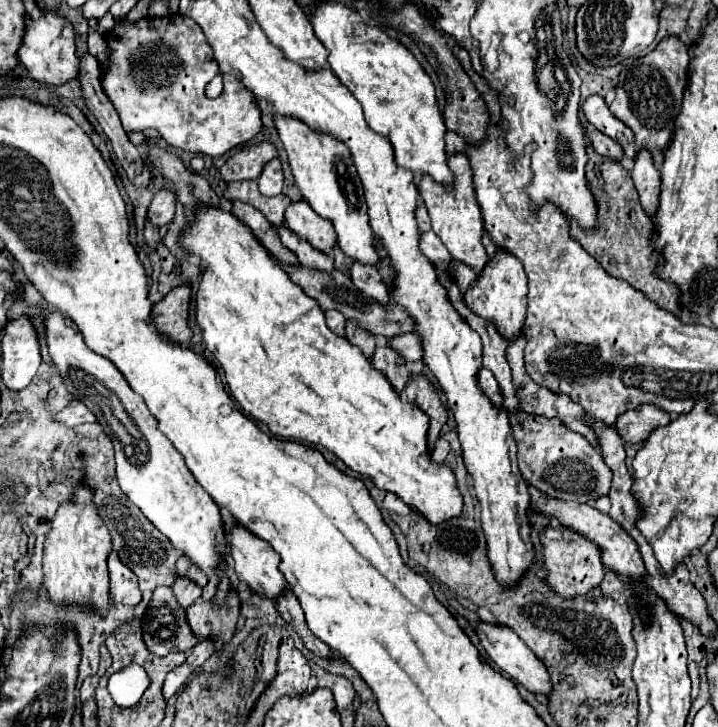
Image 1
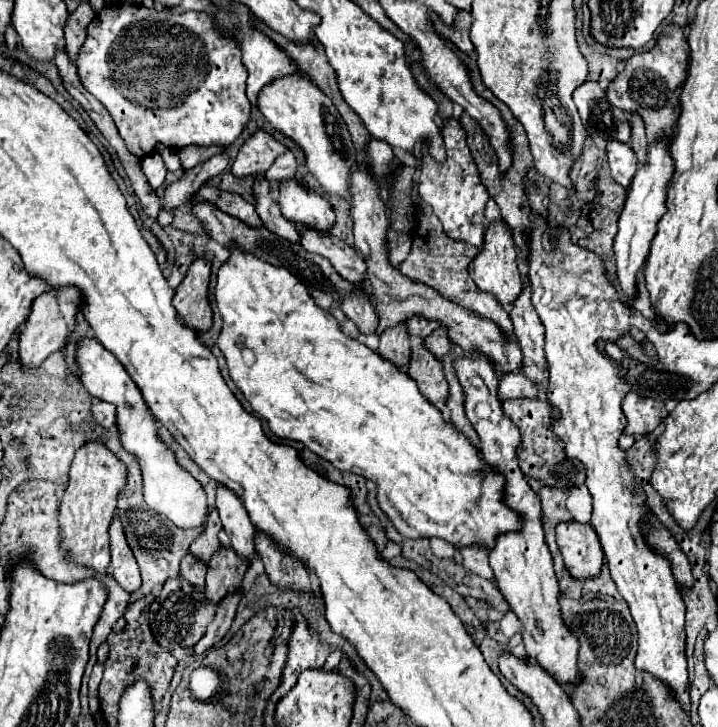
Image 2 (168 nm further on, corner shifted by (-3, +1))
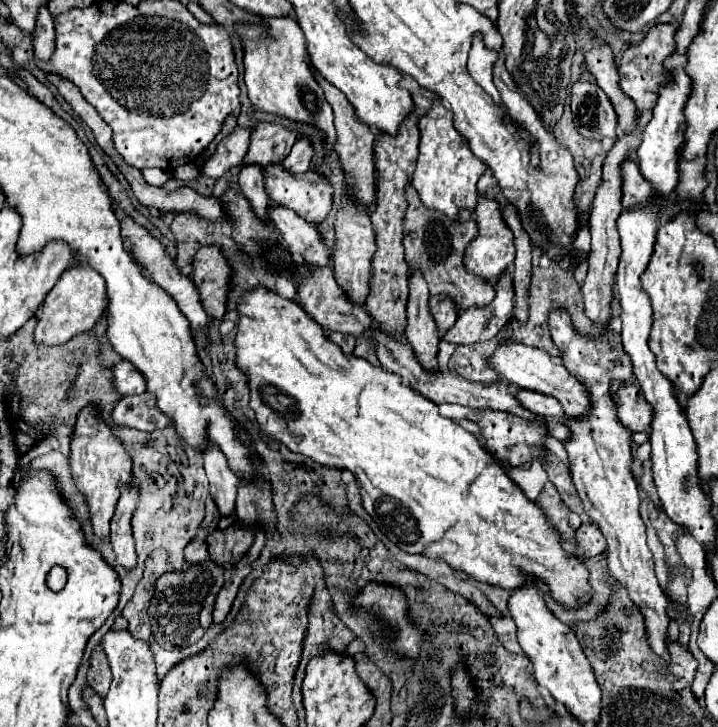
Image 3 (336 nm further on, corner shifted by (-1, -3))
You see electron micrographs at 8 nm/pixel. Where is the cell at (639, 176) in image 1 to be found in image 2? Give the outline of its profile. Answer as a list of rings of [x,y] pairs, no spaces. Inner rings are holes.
[[[632,115],[630,117],[630,127],[632,127],[632,137],[630,137],[630,147],[634,149],[634,153],[638,155],[638,161],[642,163],[644,157],[646,157],[646,147],[648,147],[648,141],[646,141],[646,131],[644,131],[644,121],[642,117],[638,115]]]

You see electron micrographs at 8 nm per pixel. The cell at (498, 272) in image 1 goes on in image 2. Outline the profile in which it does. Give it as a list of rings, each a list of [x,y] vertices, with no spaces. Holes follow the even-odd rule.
[[[492,221],[484,233],[484,245],[480,253],[474,257],[470,265],[470,277],[478,285],[478,289],[492,293],[502,305],[512,303],[520,291],[522,291],[522,275],[518,269],[518,255],[516,255],[516,245],[512,241],[510,227],[504,225],[502,221]]]

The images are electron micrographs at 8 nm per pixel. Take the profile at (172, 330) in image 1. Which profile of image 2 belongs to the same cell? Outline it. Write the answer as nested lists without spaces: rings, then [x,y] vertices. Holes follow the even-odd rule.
[[[204,257],[196,259],[174,295],[174,307],[178,315],[198,333],[212,327],[212,307],[208,301],[210,269],[210,261],[206,261]]]

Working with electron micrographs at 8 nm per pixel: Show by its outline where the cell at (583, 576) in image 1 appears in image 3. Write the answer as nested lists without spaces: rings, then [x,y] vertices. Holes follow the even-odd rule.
[[[584,523],[578,527],[576,545],[582,551],[582,557],[586,557],[586,559],[602,555],[606,549],[606,541],[594,523]]]

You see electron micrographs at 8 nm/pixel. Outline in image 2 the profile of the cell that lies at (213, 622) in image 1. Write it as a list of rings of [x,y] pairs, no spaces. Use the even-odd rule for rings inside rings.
[[[220,545],[218,553],[214,553],[214,557],[210,559],[210,565],[208,565],[204,595],[214,605],[218,605],[220,599],[224,599],[230,591],[234,591],[242,585],[246,569],[248,569],[246,557],[238,557],[232,547]]]

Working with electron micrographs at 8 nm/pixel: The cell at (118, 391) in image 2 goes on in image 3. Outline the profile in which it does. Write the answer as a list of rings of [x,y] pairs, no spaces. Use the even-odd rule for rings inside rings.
[[[118,361],[112,365],[112,385],[114,391],[118,391],[122,397],[124,395],[140,395],[144,393],[144,377],[140,377],[140,373],[136,373],[136,369],[132,369],[132,365],[128,365],[128,361]]]

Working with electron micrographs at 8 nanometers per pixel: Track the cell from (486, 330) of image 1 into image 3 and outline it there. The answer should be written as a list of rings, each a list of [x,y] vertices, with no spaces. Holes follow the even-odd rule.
[[[412,185],[406,189],[408,199],[408,211],[404,217],[404,247],[406,247],[406,261],[410,267],[410,273],[420,271],[428,283],[430,295],[448,295],[458,311],[468,307],[488,307],[496,295],[494,287],[480,281],[478,277],[472,277],[466,273],[462,265],[462,257],[466,247],[476,239],[478,225],[472,219],[472,213],[460,213],[456,221],[448,221],[448,217],[442,217],[440,213],[426,209]]]

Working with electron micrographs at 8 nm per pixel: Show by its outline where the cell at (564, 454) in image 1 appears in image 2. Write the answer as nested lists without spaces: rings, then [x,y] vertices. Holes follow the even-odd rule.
[[[540,395],[536,399],[502,401],[502,411],[506,411],[506,417],[520,429],[520,445],[516,449],[516,455],[520,459],[520,469],[526,477],[540,479],[544,485],[550,487],[572,487],[584,483],[584,467],[578,461],[566,459],[562,441],[552,431],[556,411],[548,405],[546,395]]]

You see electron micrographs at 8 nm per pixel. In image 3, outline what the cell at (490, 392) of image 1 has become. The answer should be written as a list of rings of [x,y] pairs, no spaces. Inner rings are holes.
[[[518,389],[516,399],[530,413],[544,415],[546,419],[560,419],[560,417],[564,417],[562,405],[554,397],[550,397],[550,395],[536,393],[536,391],[528,391],[528,389]]]

